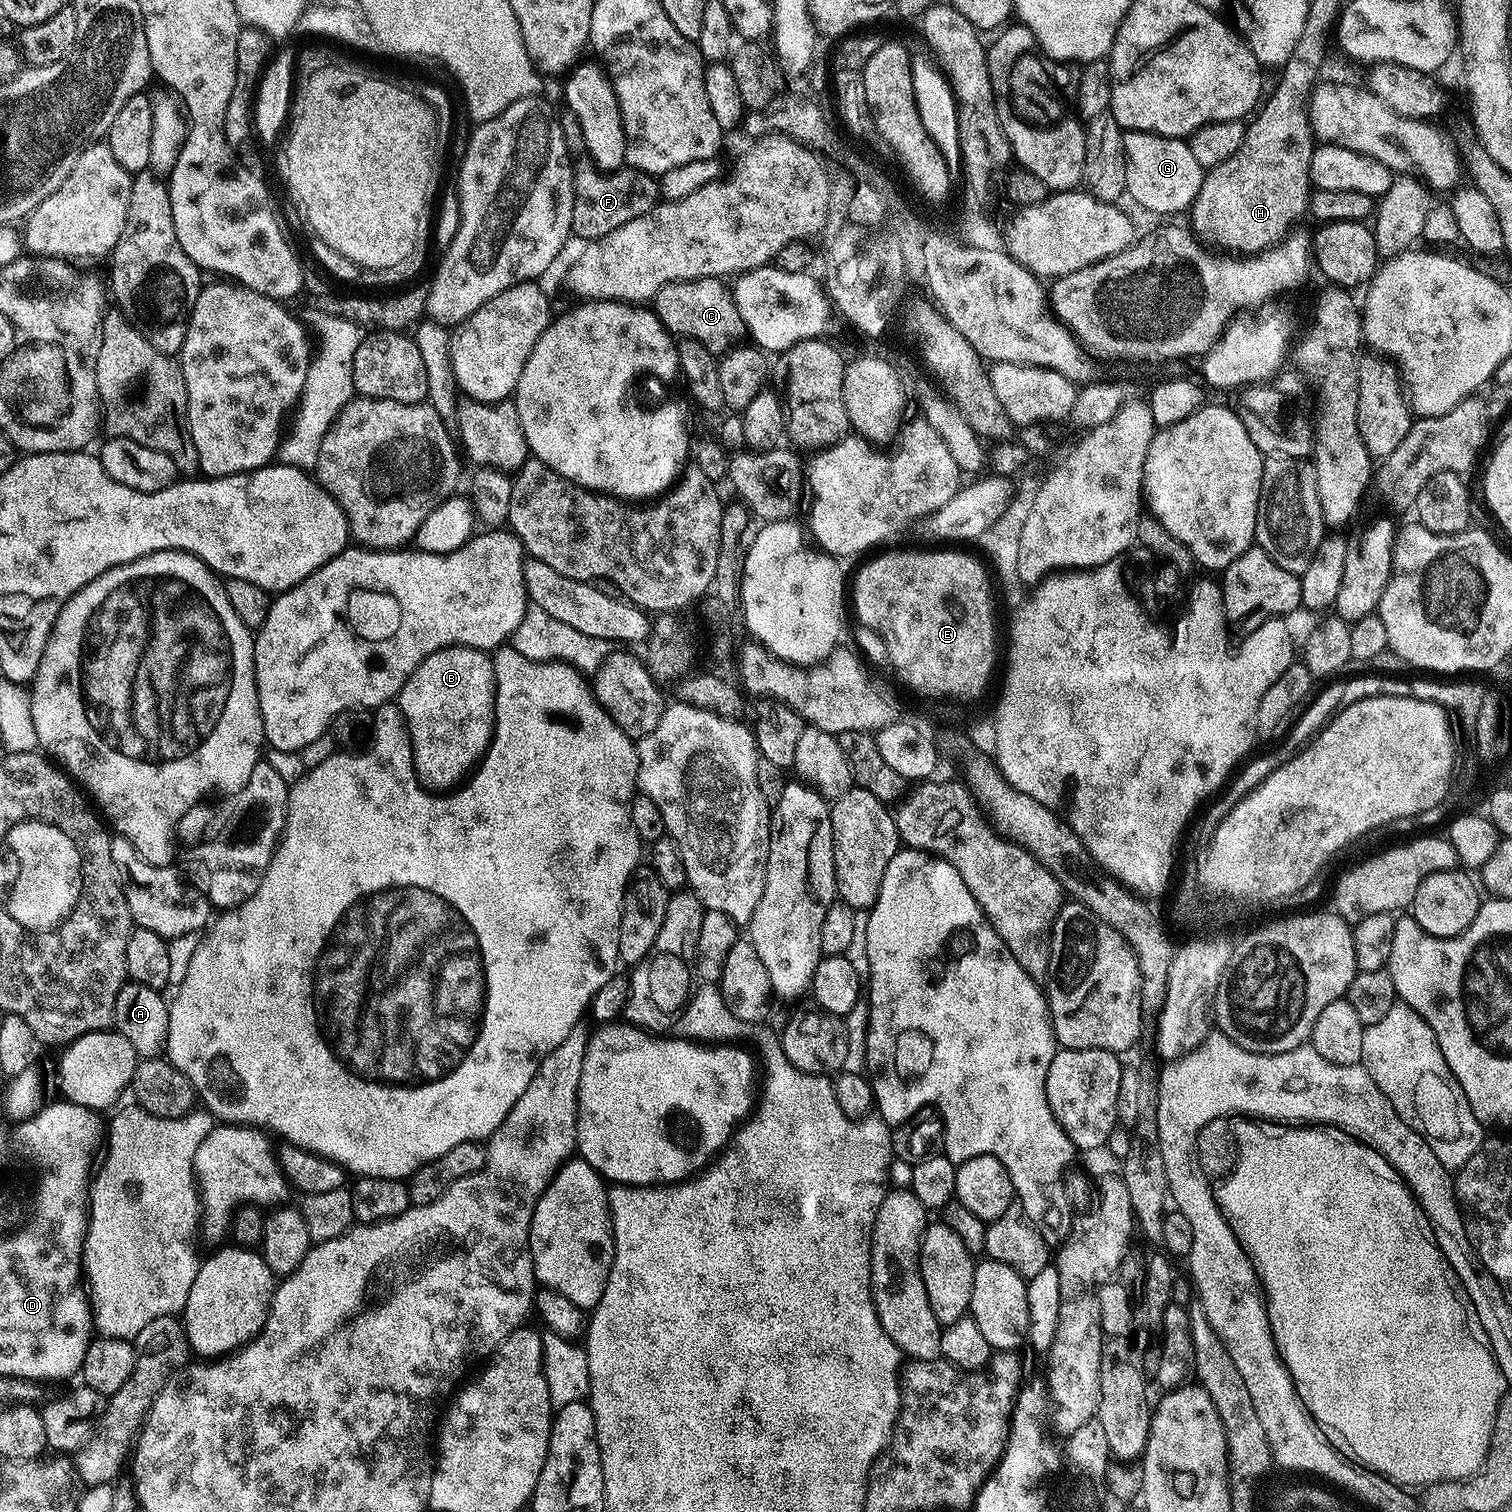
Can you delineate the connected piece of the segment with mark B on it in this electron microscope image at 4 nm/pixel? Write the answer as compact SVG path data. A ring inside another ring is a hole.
M444 647L430 654L410 674L397 696L396 705L411 739L417 779L429 790L444 792L453 789L483 757L492 740L496 719L495 661L485 649Z

